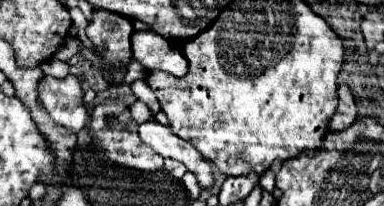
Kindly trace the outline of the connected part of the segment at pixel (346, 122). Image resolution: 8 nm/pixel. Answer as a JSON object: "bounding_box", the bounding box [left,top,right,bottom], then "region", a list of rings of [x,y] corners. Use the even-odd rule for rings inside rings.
{"bounding_box":[329,83,357,131],"region":[[[345,83],[339,85],[337,93],[339,93],[339,107],[333,113],[333,117],[329,119],[331,131],[343,131],[357,119],[357,105],[355,105],[355,99],[353,99],[349,85],[345,85]]]}

